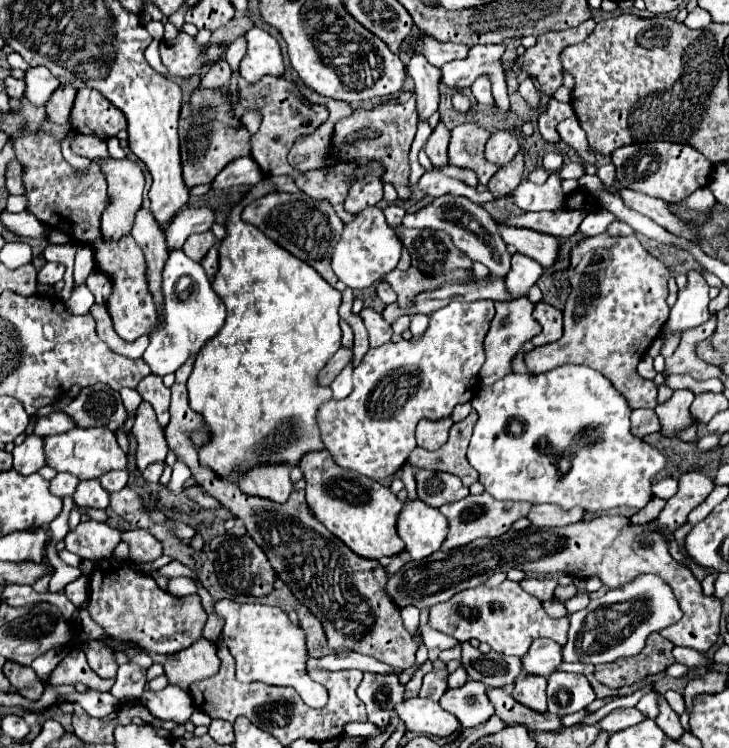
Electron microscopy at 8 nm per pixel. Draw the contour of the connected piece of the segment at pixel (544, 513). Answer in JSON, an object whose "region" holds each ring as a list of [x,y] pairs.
{"region":[[[536,504],[530,508],[530,514],[526,518],[538,528],[542,528],[542,526],[566,526],[566,524],[574,524],[574,522],[582,520],[584,510],[574,508],[574,510],[564,512],[554,504]]]}

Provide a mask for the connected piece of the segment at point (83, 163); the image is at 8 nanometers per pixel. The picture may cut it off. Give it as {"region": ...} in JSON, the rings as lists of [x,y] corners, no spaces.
{"region":[[[66,140],[62,142],[62,154],[65,160],[72,166],[72,168],[74,168],[74,170],[78,170],[78,172],[88,170],[91,160],[74,154],[71,148],[68,148],[68,142],[66,142]]]}

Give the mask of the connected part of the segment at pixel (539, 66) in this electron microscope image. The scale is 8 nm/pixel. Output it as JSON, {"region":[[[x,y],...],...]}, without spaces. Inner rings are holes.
{"region":[[[590,18],[578,28],[542,34],[534,46],[526,48],[526,52],[514,60],[514,66],[538,80],[540,94],[552,96],[562,86],[562,66],[558,60],[560,50],[586,40],[592,34],[594,26],[596,22]]]}

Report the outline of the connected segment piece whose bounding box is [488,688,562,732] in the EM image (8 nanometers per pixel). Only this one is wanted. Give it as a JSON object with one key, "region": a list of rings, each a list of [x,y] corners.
{"region":[[[490,688],[488,698],[492,706],[496,708],[496,714],[506,724],[522,724],[528,730],[560,730],[562,722],[556,714],[538,714],[536,710],[530,710],[528,706],[522,706],[520,702],[514,702],[510,694],[504,692],[504,688]]]}

